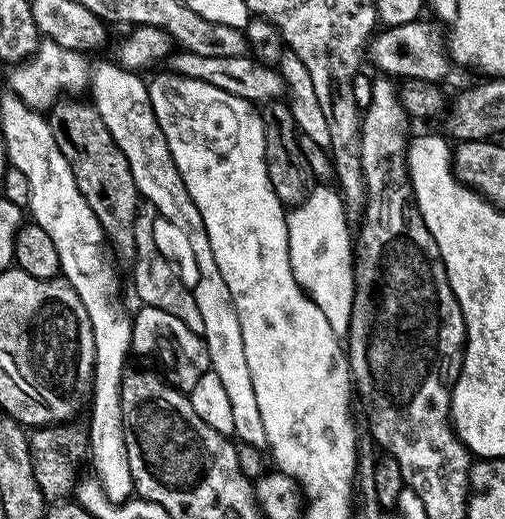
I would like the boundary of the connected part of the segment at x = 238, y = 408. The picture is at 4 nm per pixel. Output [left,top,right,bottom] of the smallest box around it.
[88,61,265,447]

